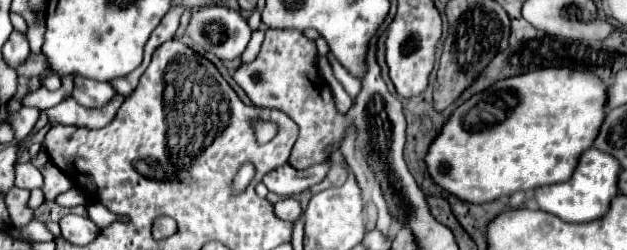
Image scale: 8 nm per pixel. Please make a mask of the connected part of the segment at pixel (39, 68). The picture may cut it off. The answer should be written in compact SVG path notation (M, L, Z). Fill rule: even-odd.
M31 54L29 60L21 68L17 68L17 74L41 74L45 70L49 70L47 58L43 58L43 54L39 54L39 56Z

